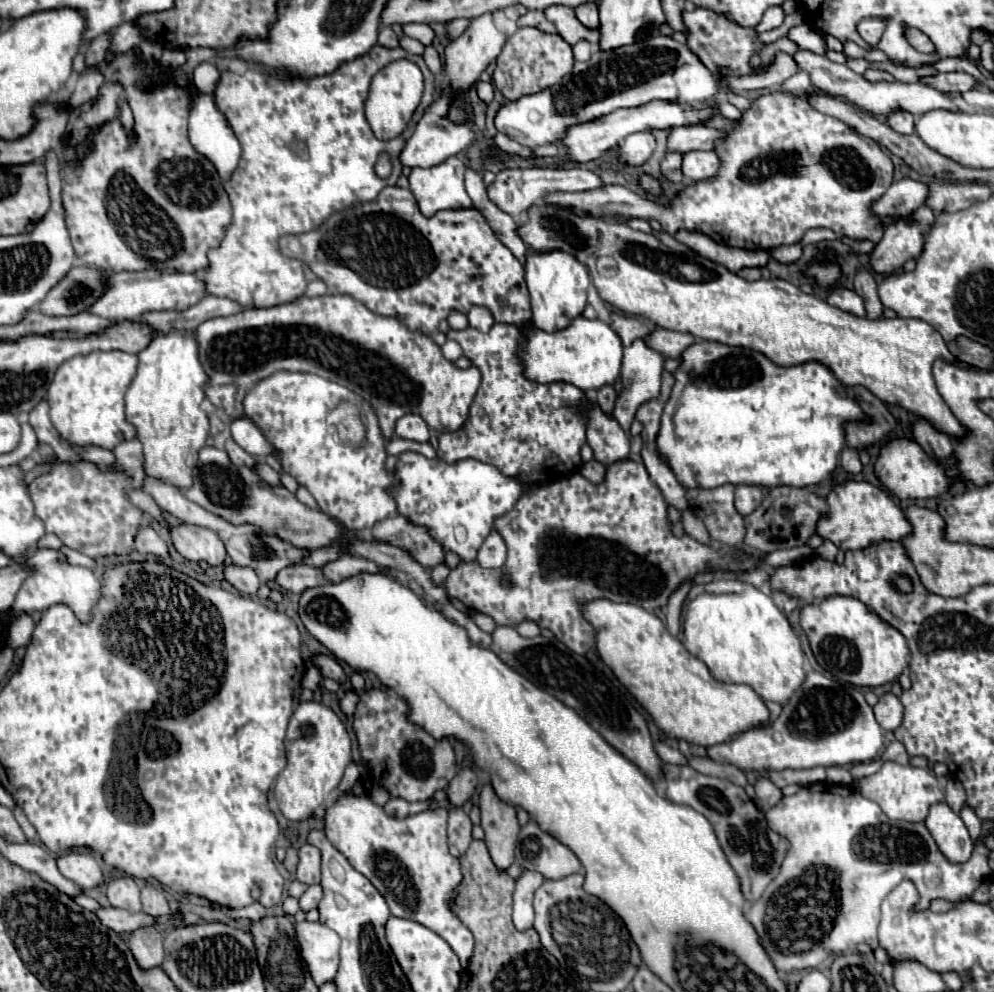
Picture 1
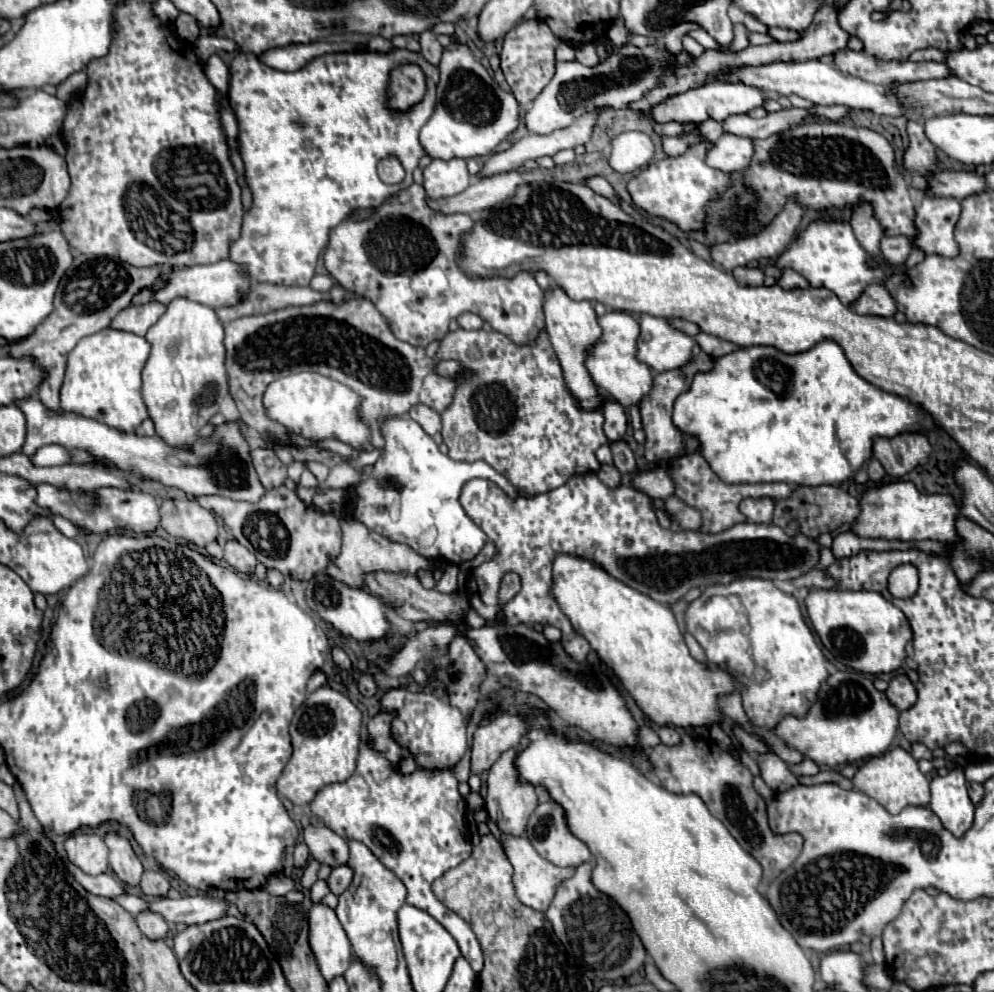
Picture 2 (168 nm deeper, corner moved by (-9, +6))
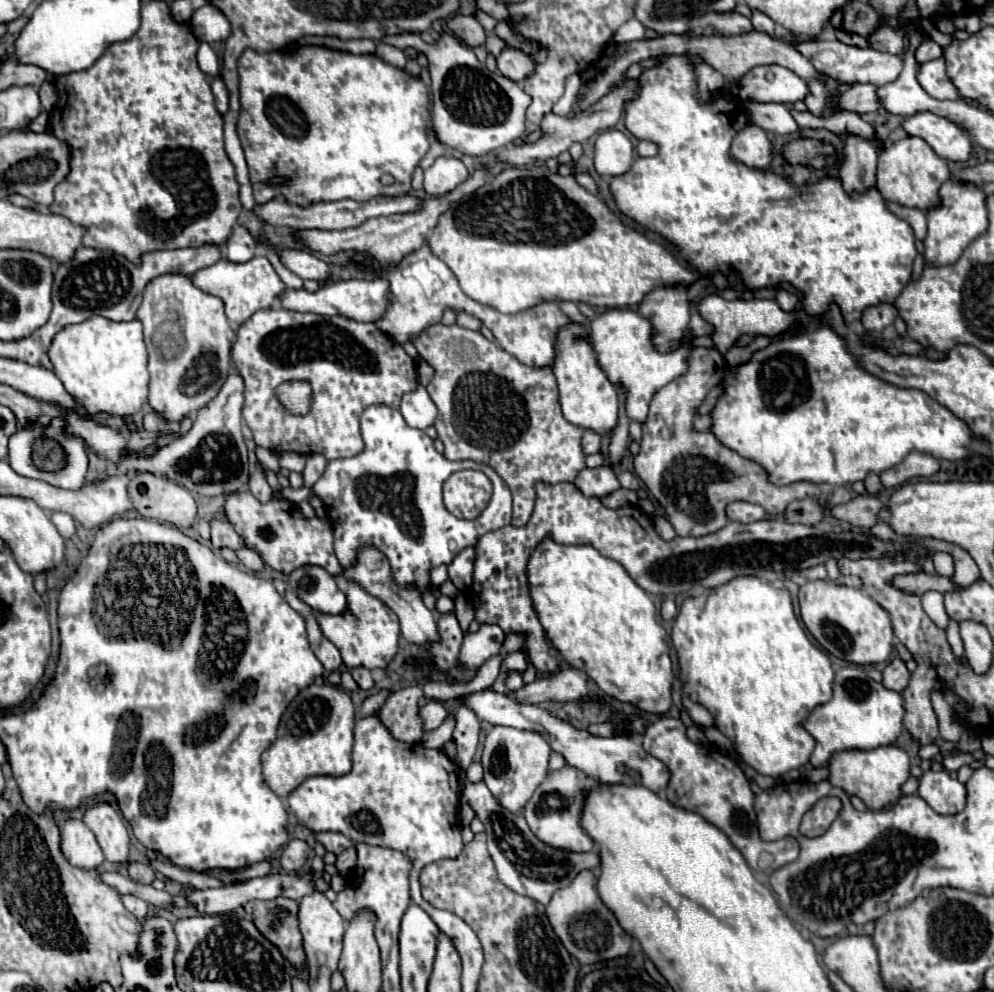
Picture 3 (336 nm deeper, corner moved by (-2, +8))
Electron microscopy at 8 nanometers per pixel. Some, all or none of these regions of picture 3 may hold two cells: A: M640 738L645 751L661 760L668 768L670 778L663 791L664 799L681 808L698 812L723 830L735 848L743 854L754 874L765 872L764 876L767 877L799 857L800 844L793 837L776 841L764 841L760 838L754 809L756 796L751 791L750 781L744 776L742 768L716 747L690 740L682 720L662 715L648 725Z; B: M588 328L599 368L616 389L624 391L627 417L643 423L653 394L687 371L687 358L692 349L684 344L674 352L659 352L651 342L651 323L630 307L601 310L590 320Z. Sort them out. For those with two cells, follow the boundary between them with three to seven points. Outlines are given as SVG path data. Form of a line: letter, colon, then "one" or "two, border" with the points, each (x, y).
A: one
B: one

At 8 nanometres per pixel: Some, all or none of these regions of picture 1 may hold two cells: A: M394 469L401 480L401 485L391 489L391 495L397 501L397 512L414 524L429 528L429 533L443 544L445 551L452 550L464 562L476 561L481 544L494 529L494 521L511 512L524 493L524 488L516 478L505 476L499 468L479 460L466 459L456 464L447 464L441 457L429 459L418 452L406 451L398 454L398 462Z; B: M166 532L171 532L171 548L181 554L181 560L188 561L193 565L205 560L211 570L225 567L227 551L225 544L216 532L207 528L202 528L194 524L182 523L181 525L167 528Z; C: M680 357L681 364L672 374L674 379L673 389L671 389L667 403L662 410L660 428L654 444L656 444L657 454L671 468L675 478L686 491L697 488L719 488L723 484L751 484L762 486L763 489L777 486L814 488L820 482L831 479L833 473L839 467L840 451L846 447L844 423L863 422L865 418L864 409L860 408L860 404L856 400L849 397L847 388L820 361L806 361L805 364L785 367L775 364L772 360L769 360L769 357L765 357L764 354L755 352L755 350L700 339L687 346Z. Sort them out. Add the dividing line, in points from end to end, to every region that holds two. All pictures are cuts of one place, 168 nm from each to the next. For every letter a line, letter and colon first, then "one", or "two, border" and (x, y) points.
A: one
B: one
C: one

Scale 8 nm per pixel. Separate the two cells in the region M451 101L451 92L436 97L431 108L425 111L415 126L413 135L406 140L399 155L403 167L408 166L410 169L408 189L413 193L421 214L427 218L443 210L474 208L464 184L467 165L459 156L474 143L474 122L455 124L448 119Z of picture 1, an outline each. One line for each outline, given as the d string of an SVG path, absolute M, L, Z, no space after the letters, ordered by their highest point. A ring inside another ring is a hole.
M451 92L441 97L436 97L431 108L425 111L424 116L419 120L413 131L413 135L406 140L404 148L399 155L399 161L403 167L409 169L415 167L430 168L451 156L461 155L472 143L474 143L474 122L467 121L463 124L455 124L448 119L449 106L452 101Z
M451 156L435 166L430 168L415 167L410 169L409 190L417 202L417 207L423 216L427 218L435 216L437 212L443 210L457 210L474 208L467 190L465 190L464 174L466 172L466 163L461 156Z

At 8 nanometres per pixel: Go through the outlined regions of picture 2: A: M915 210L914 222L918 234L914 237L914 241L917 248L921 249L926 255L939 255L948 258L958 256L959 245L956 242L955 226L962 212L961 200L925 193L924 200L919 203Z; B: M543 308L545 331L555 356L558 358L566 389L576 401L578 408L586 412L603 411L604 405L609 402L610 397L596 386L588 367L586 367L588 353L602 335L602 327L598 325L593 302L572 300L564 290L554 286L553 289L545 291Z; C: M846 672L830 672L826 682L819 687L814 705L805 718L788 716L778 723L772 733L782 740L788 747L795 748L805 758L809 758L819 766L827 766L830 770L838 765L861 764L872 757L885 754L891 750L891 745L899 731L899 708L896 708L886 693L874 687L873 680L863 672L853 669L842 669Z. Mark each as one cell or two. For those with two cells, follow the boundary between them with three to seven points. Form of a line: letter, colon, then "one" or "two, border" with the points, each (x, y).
A: one
B: one
C: one

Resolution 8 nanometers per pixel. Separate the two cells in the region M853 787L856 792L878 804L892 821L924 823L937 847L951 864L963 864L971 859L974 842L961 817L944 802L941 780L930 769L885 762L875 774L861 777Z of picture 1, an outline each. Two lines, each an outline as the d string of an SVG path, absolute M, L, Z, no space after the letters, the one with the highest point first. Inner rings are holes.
M885 762L875 774L861 777L853 787L856 792L878 804L885 816L892 821L925 823L931 806L945 801L941 780L937 779L930 769L896 762Z
M947 803L931 806L924 824L948 862L963 864L971 859L974 842L961 817Z

